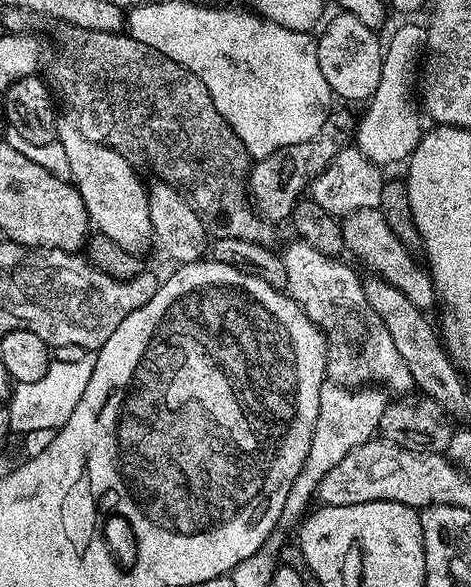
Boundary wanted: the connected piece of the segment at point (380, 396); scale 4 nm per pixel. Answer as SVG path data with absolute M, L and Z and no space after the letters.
M330 378L324 379L323 385L319 388L317 422L313 426L309 454L301 466L301 474L297 474L297 478L294 479L289 495L285 498L285 506L282 508L281 522L284 525L296 525L308 511L307 503L316 499L321 478L325 478L325 474L333 466L337 466L337 462L341 462L341 458L345 458L349 450L361 446L379 432L381 414L385 414L388 403L388 393L382 387L348 388L345 384L336 384Z

